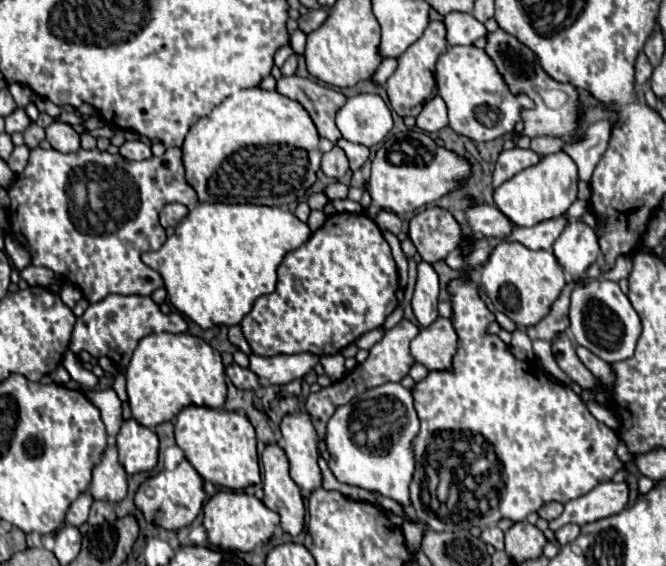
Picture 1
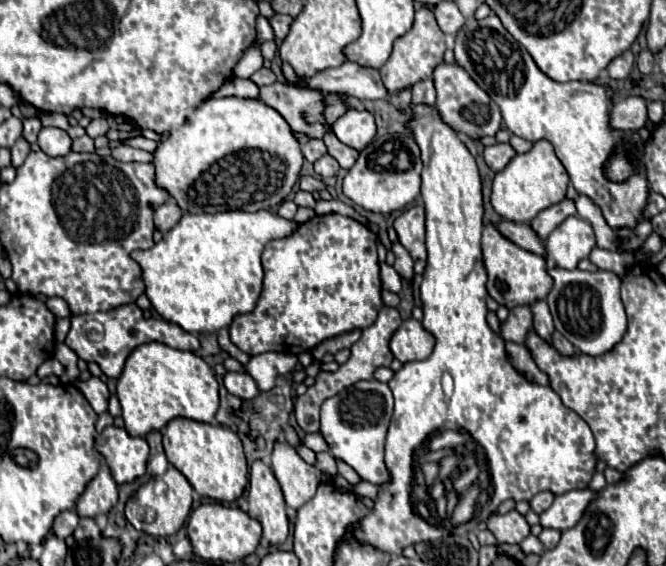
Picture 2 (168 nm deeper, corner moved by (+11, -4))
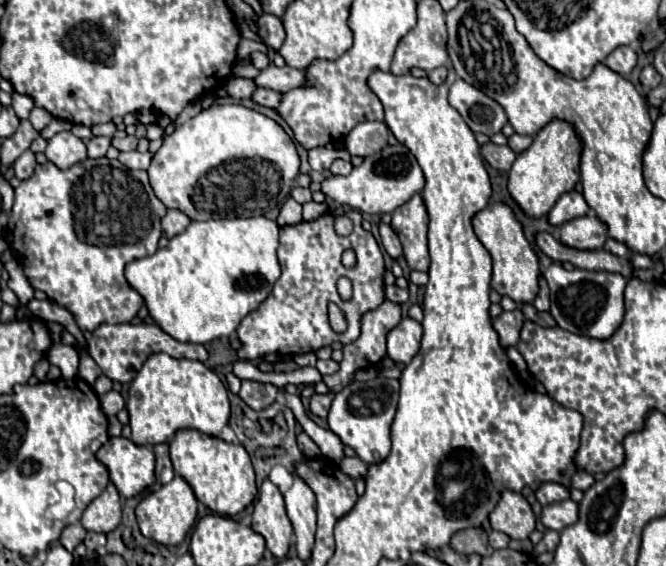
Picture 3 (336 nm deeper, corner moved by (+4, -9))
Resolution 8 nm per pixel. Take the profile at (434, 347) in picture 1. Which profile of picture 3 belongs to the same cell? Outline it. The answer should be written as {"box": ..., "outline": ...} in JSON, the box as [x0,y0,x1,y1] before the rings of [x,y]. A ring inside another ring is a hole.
{"box":[386,317,422,365],"outline":[[[404,317],[386,335],[388,357],[394,363],[408,365],[412,361],[412,357],[416,355],[416,351],[420,349],[420,339],[422,339],[422,325],[410,317]]]}

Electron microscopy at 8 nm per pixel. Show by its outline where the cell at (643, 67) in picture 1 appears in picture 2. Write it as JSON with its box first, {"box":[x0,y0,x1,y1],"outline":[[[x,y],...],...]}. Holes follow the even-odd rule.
{"box":[607,50,635,80],"outline":[[[627,50],[625,54],[617,56],[617,58],[607,66],[607,72],[609,72],[609,76],[611,76],[613,80],[625,80],[625,78],[631,74],[633,66],[635,66],[635,58],[633,58],[631,50]]]}

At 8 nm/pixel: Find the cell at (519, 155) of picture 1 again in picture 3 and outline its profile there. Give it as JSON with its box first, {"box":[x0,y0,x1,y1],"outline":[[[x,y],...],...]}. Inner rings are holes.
{"box":[480,141,516,171],"outline":[[[488,141],[480,147],[480,151],[482,151],[482,157],[490,163],[490,167],[494,167],[498,171],[510,171],[510,167],[516,159],[516,153],[508,145],[500,147],[500,145],[494,145]]]}

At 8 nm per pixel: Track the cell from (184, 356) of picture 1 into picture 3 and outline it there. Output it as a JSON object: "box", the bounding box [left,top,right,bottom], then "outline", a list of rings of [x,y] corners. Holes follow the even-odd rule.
{"box":[126,353,230,447],"outline":[[[166,353],[148,357],[130,385],[126,409],[130,413],[132,441],[150,447],[170,441],[180,429],[196,429],[218,437],[230,419],[228,391],[222,381],[200,361],[174,359]]]}

